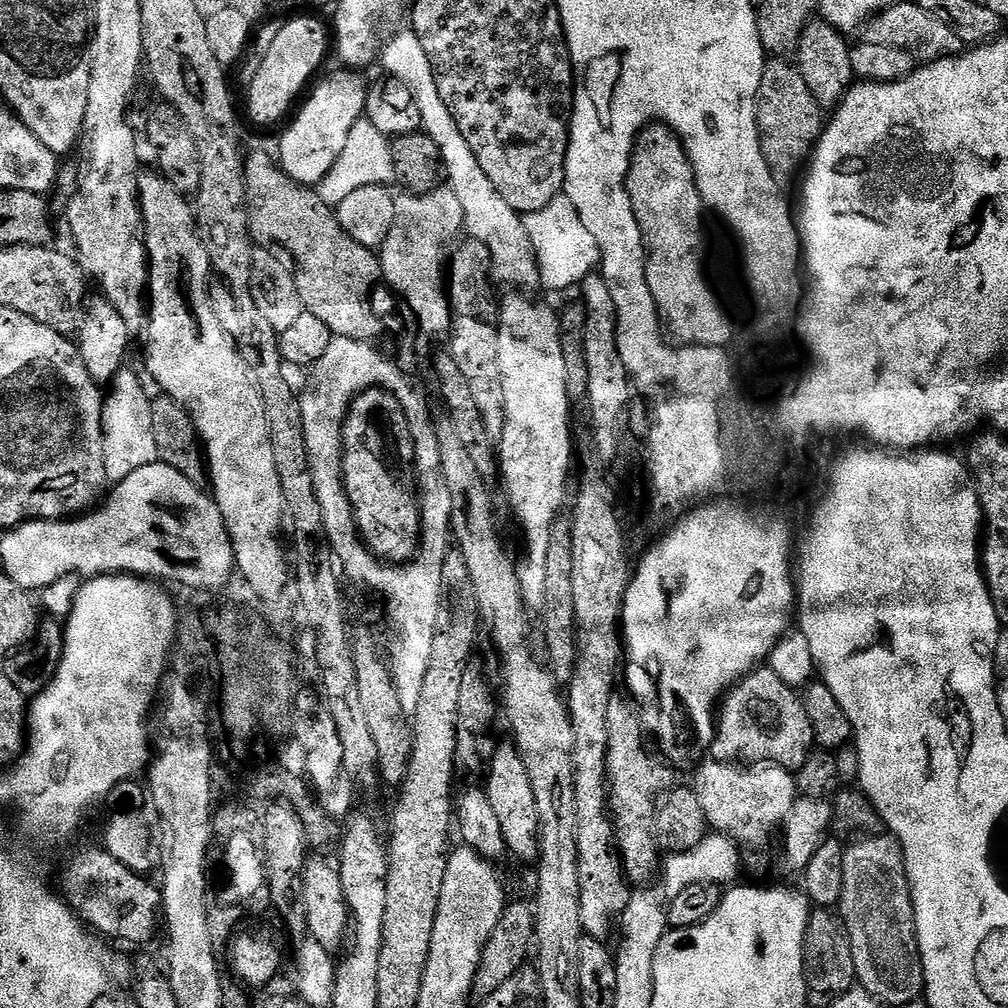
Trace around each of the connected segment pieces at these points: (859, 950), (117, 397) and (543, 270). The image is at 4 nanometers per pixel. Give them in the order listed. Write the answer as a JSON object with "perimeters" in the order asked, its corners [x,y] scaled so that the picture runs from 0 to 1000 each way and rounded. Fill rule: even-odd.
{"perimeters":[[[[884,827],[876,828],[858,828],[838,840],[831,908],[841,923],[852,979],[877,998],[905,996],[917,982],[905,884],[893,836]]],[[[127,363],[120,365],[119,370],[111,376],[103,399],[105,470],[111,478],[129,474],[133,466],[141,466],[141,462],[149,462],[157,456],[153,442],[153,423],[149,423],[151,397],[143,386],[138,371],[130,369],[129,365]]],[[[552,194],[538,208],[523,211],[520,223],[530,244],[539,285],[544,285],[548,290],[570,287],[586,270],[592,269],[596,261],[593,240],[589,240],[589,232],[581,228],[577,216],[573,216],[573,208],[569,208],[569,200],[565,200],[563,194]]]]}

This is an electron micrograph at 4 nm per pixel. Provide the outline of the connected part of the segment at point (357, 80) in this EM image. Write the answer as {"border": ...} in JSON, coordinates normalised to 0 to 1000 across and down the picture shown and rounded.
{"border":[[[338,70],[323,76],[313,88],[309,88],[310,96],[301,100],[302,108],[293,112],[294,120],[283,129],[278,139],[276,162],[285,175],[298,183],[313,185],[323,177],[323,173],[327,173],[343,145],[343,137],[347,137],[347,129],[351,129],[354,119],[361,115],[366,80],[361,80],[356,70]]]}

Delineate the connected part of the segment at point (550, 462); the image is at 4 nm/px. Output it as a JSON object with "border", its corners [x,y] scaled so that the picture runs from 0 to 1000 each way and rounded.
{"border":[[[524,292],[499,295],[494,306],[494,359],[498,363],[498,388],[502,390],[502,423],[494,438],[496,472],[504,479],[504,496],[512,507],[512,516],[520,527],[520,553],[512,560],[514,577],[521,600],[528,605],[540,602],[539,594],[546,576],[544,551],[547,526],[557,511],[560,483],[567,464],[567,427],[563,423],[562,360],[559,354],[557,318],[540,302],[527,298]]]}

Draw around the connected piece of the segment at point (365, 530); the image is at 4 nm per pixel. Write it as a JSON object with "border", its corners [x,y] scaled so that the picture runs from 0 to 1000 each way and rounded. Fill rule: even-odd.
{"border":[[[364,385],[361,389],[354,389],[353,394],[349,396],[349,402],[345,404],[345,413],[339,422],[339,475],[343,481],[343,487],[345,489],[345,496],[349,499],[349,511],[353,513],[353,524],[357,528],[357,535],[361,537],[365,542],[366,548],[369,549],[370,553],[376,554],[382,558],[405,558],[414,551],[415,545],[417,543],[417,490],[415,487],[415,465],[413,462],[413,449],[415,447],[415,441],[409,438],[409,425],[410,422],[405,416],[405,412],[401,410],[401,402],[395,399],[393,390],[384,389],[382,385]]]}

